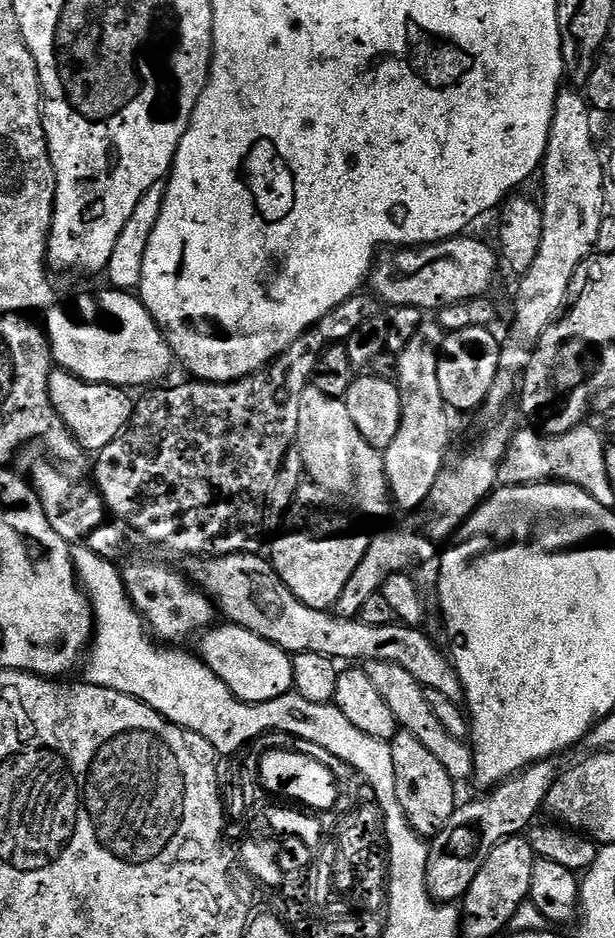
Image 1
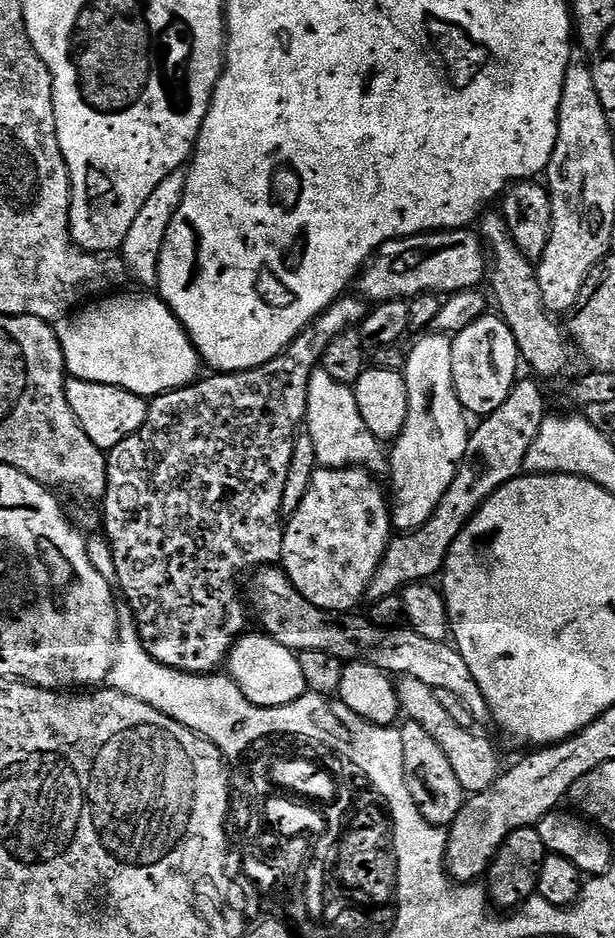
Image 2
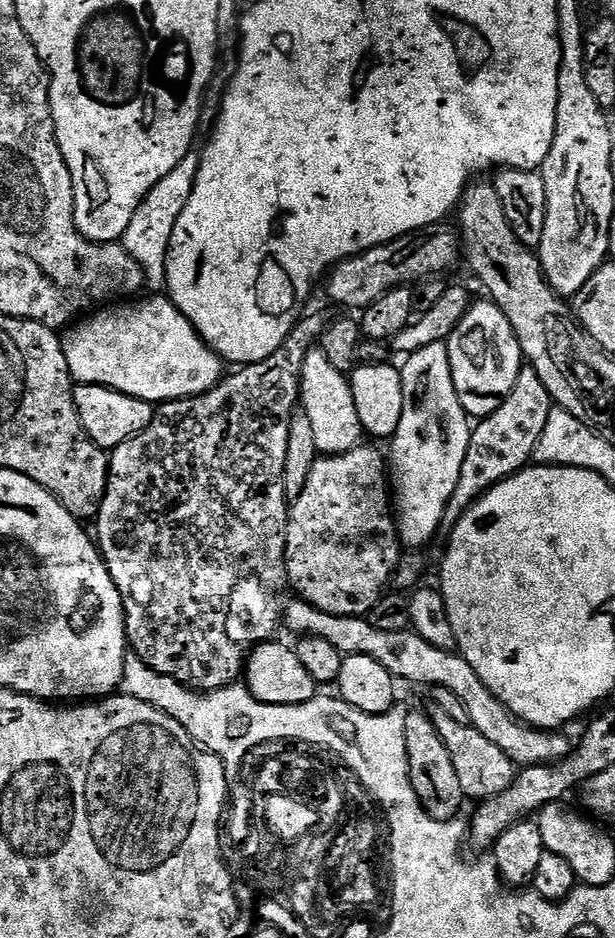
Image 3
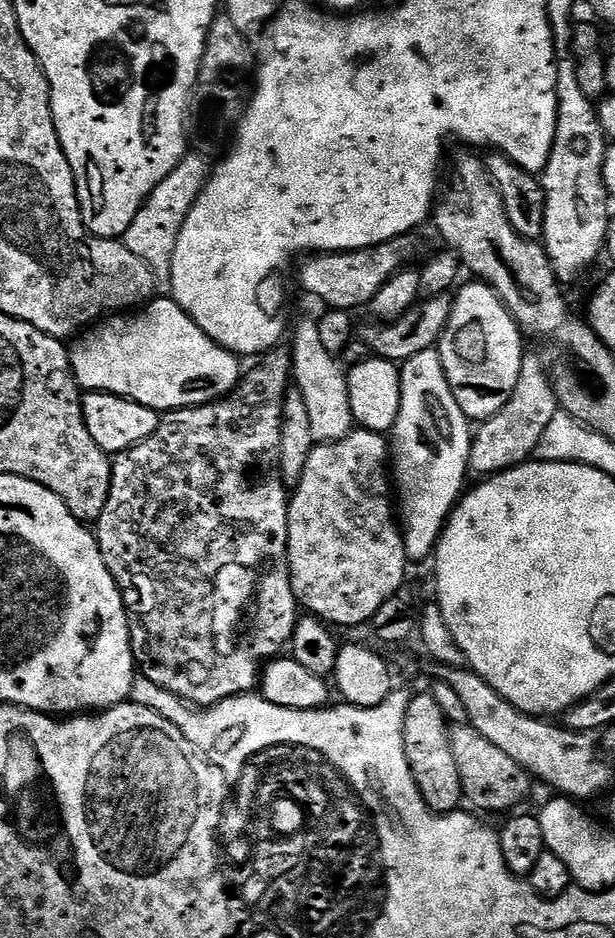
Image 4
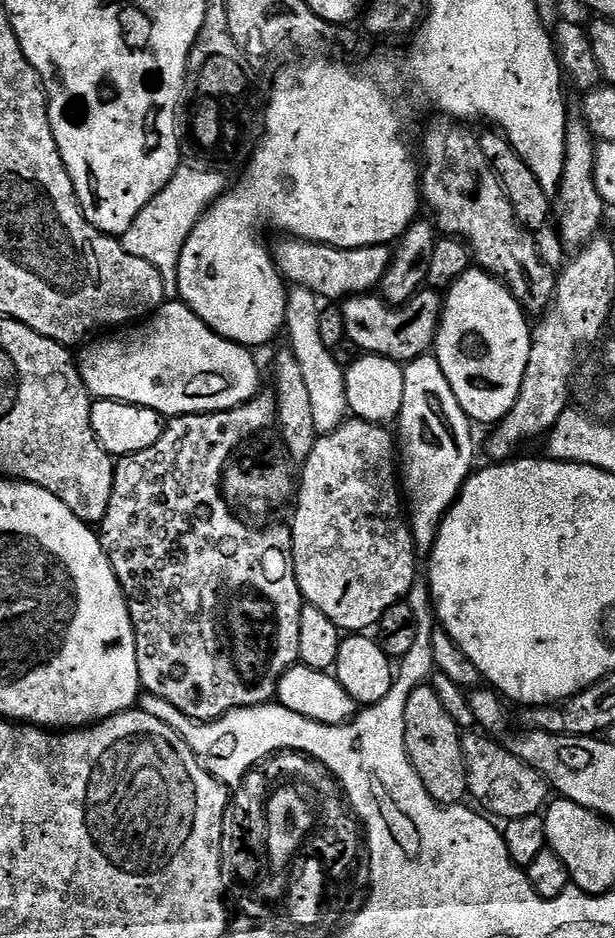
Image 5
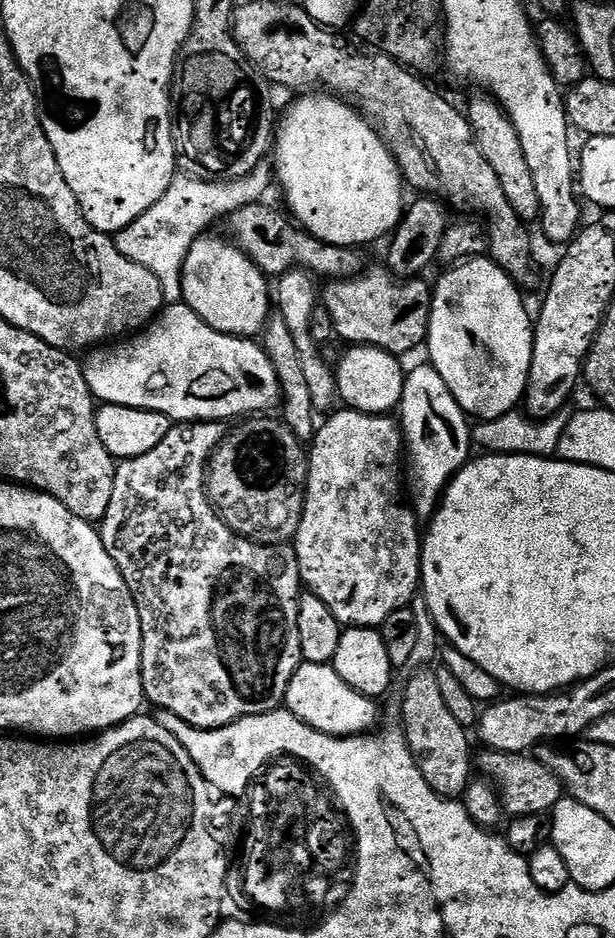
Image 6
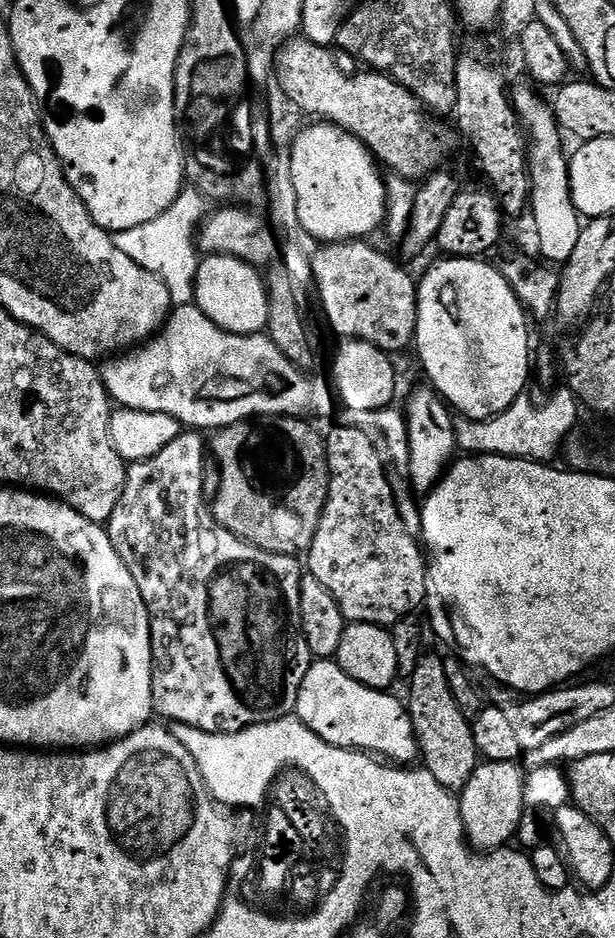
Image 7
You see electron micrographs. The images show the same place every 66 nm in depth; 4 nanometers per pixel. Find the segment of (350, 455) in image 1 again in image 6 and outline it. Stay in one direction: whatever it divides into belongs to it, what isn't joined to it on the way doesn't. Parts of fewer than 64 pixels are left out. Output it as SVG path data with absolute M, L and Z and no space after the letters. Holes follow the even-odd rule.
M293 270L287 272L285 276L279 277L277 286L274 288L274 300L278 305L278 314L286 320L294 338L294 343L301 356L303 373L306 376L306 385L310 386L310 395L313 399L313 406L317 413L327 413L333 407L332 403L337 403L338 393L336 390L336 374L333 365L328 365L320 357L320 352L316 349L316 340L312 337L312 311L318 308L318 288L317 281L309 273L303 270Z

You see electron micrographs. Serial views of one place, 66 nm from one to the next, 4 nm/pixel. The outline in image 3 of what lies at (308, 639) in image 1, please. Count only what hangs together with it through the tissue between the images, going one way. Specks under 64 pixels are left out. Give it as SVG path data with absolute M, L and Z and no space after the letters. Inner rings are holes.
M292 598L282 608L282 620L297 637L317 636L330 642L345 656L365 656L374 658L374 662L382 662L386 670L397 681L409 680L412 684L429 684L432 688L445 688L458 703L464 707L467 723L478 730L492 745L498 746L516 766L529 768L539 764L557 764L565 760L572 751L573 741L568 741L563 731L531 728L518 720L508 708L486 690L482 678L474 674L474 666L466 662L459 651L447 652L438 650L438 646L430 646L426 638L422 638L411 630L398 634L385 634L375 626L370 626L367 618L362 616L339 616L326 610L318 610L305 600Z

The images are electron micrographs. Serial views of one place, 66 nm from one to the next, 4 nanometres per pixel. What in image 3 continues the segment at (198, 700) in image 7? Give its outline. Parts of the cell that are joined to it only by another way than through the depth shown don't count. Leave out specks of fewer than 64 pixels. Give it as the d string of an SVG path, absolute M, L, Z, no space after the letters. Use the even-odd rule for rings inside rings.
M324 312L313 316L305 315L297 320L290 334L266 358L257 364L237 367L233 376L225 375L220 383L209 392L197 396L187 396L185 400L169 400L155 409L150 426L131 440L122 442L111 449L108 466L108 489L100 512L94 518L95 535L98 537L100 555L108 568L114 586L118 586L124 603L124 630L128 633L128 648L150 670L166 678L174 678L179 684L195 688L197 692L213 692L226 688L241 679L246 661L252 649L259 644L267 644L273 639L276 627L282 624L282 604L276 601L275 592L280 592L288 584L288 571L284 565L286 554L286 530L288 529L288 510L290 501L284 494L283 467L286 466L287 439L290 436L292 413L300 404L300 375L306 362L306 354L313 351L314 345L328 329L330 317Z

